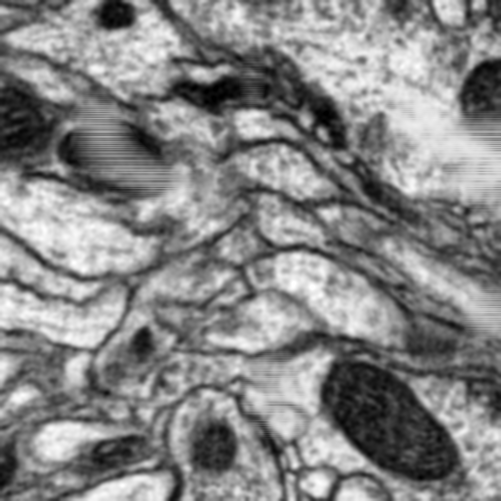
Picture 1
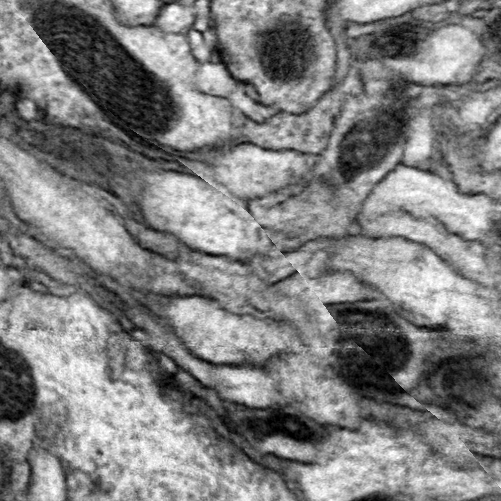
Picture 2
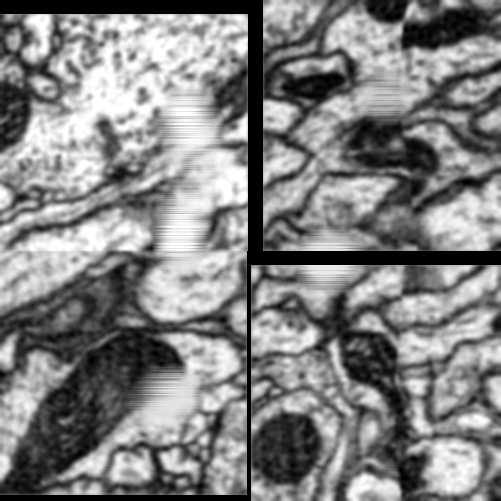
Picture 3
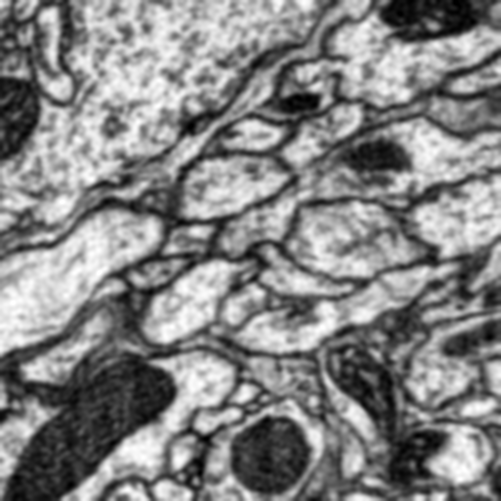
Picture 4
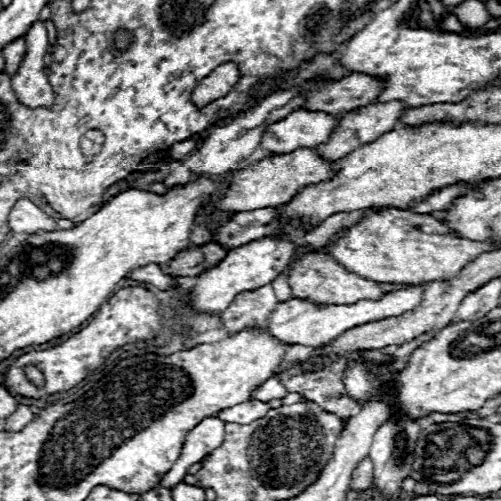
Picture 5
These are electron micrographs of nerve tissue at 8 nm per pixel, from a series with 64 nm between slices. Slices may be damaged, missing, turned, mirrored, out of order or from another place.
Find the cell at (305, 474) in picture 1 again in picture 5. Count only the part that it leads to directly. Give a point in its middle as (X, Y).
(189, 497)

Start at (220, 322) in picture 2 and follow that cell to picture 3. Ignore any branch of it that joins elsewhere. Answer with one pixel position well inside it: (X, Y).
(222, 177)

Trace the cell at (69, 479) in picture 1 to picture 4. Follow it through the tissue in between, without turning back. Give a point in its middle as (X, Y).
(417, 499)

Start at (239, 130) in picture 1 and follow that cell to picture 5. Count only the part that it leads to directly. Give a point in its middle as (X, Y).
(304, 129)

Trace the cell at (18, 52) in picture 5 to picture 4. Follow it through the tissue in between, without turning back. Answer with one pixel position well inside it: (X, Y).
(25, 34)

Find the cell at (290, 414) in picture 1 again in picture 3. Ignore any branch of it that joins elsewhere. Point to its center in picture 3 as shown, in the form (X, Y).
(212, 399)

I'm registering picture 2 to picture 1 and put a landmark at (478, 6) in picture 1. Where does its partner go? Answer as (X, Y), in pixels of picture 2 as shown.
(20, 478)

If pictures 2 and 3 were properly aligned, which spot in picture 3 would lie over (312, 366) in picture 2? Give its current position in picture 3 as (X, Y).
(320, 137)

